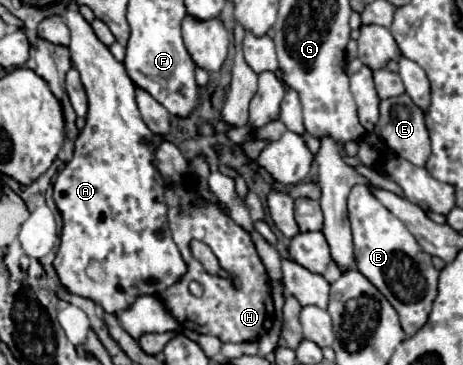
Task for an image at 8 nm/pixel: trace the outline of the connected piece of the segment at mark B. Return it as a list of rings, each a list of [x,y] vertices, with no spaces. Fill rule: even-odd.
[[[357,184],[351,188],[347,196],[347,212],[353,232],[357,270],[397,310],[405,334],[415,336],[425,324],[437,296],[439,272],[433,268],[431,256],[417,244],[415,236],[405,228],[405,224],[371,194],[367,186]]]

